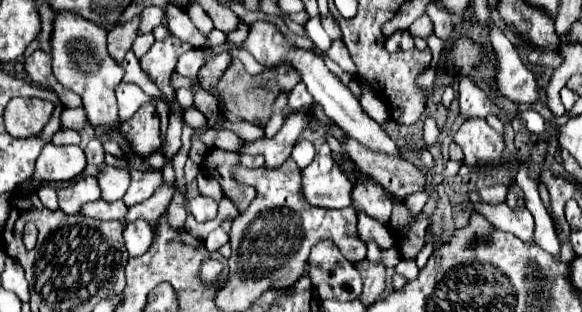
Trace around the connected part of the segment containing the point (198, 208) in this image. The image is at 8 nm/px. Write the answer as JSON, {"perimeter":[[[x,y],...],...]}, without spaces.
{"perimeter":[[[196,196],[194,200],[188,202],[188,208],[198,222],[206,222],[218,216],[218,204],[206,196]]]}

